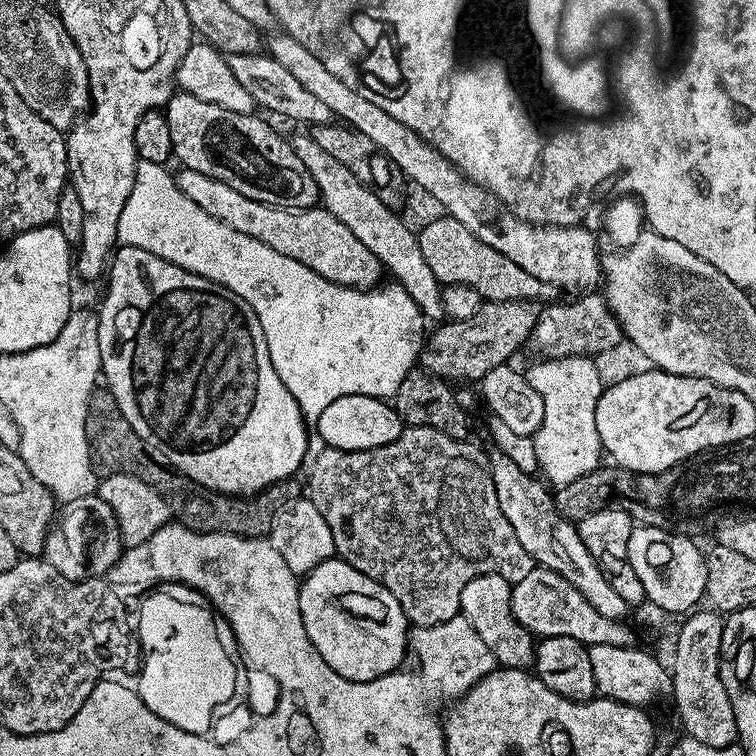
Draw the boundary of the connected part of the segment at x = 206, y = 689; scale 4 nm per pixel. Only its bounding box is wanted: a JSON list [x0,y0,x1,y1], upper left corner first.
[138,590,238,736]

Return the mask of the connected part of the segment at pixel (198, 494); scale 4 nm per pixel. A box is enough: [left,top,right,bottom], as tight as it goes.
[84,386,302,540]

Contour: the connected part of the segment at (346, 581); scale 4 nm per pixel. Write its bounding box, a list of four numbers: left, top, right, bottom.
[298,558,410,682]

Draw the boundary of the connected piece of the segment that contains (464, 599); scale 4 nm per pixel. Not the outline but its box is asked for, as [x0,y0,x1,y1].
[460,572,537,670]

